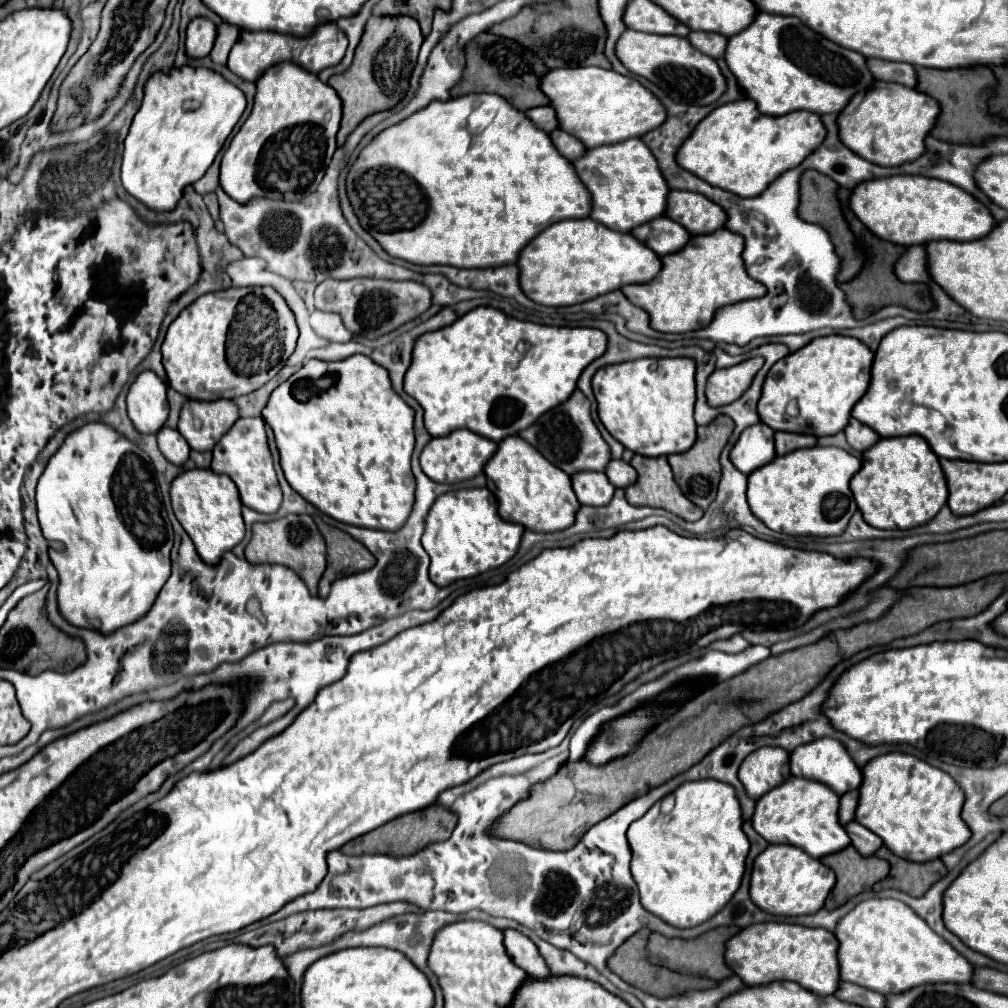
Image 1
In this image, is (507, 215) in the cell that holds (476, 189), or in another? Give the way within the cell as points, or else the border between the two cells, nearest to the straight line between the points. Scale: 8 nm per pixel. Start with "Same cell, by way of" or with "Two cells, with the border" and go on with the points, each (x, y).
Same cell, by way of (506, 185), (508, 214)

